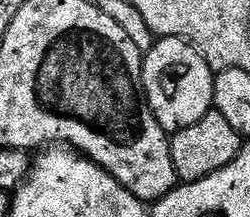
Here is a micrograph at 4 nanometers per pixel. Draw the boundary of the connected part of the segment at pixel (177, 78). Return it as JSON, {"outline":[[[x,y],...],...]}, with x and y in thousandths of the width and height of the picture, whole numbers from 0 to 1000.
{"outline":[[[696,166],[632,180],[612,217],[576,244],[564,355],[580,447],[664,608],[688,618],[796,562],[812,525],[852,498],[852,355],[860,336],[800,240],[752,184]]]}

